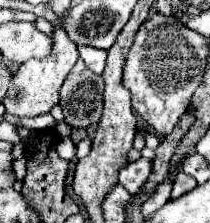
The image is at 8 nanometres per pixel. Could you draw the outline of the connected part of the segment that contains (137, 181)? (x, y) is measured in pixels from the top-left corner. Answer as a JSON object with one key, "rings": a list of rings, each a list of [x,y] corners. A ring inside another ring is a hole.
{"rings":[[[140,157],[138,161],[128,163],[120,171],[120,185],[126,187],[132,195],[136,195],[142,189],[142,185],[146,183],[146,179],[150,177],[150,173],[152,173],[152,161]]]}

